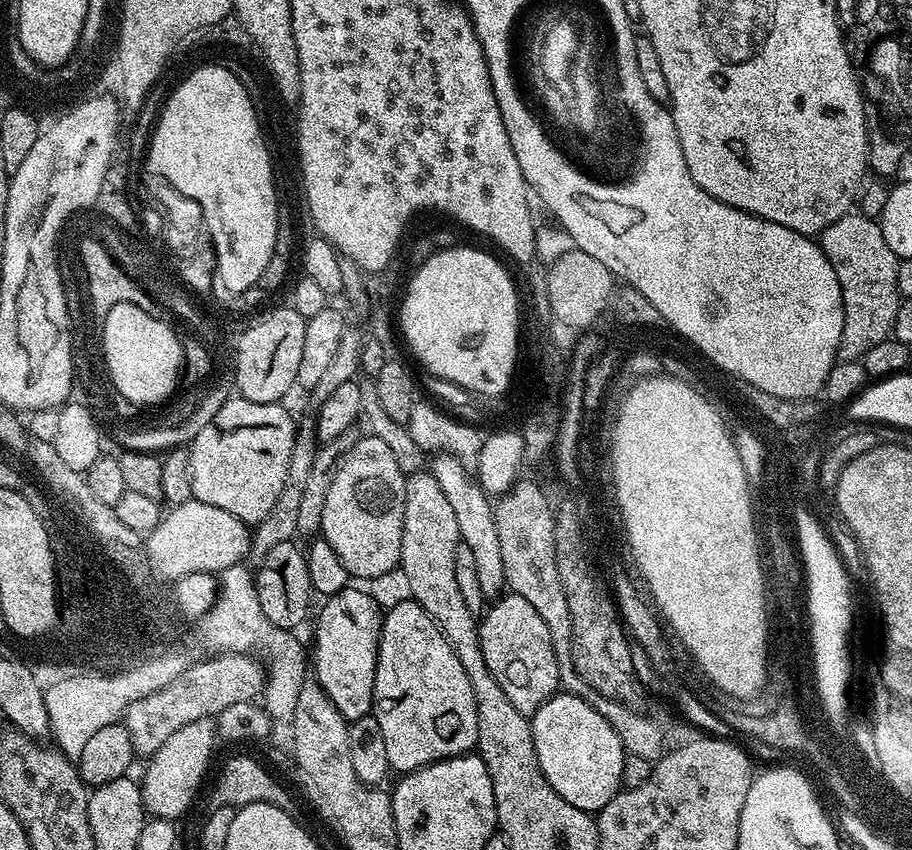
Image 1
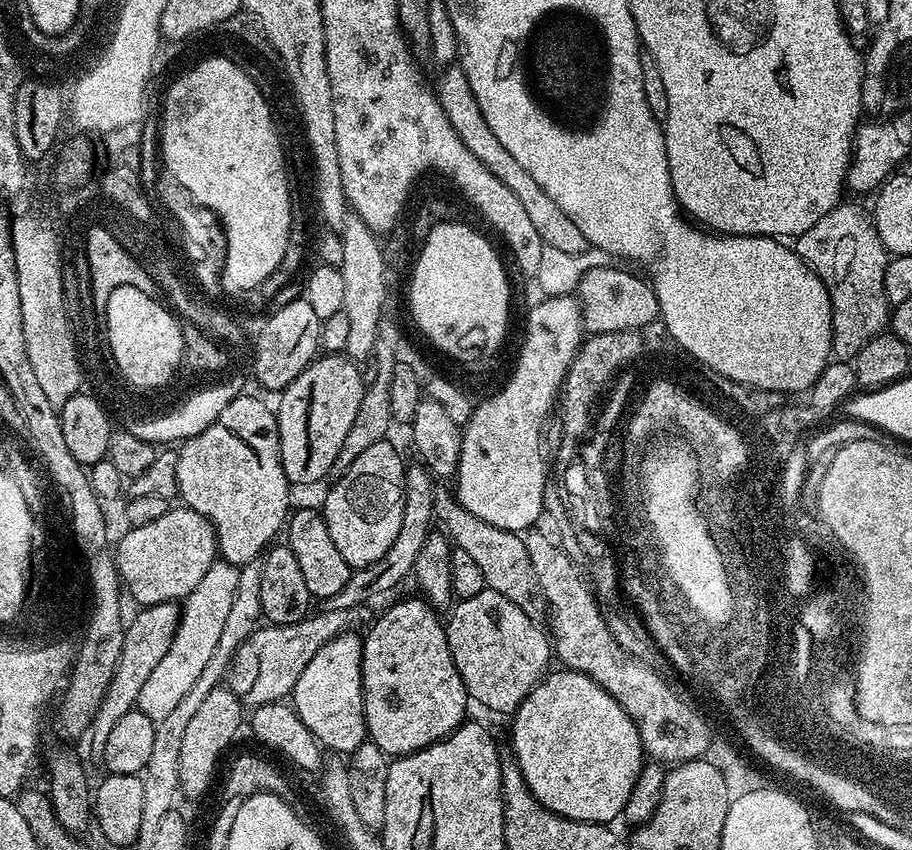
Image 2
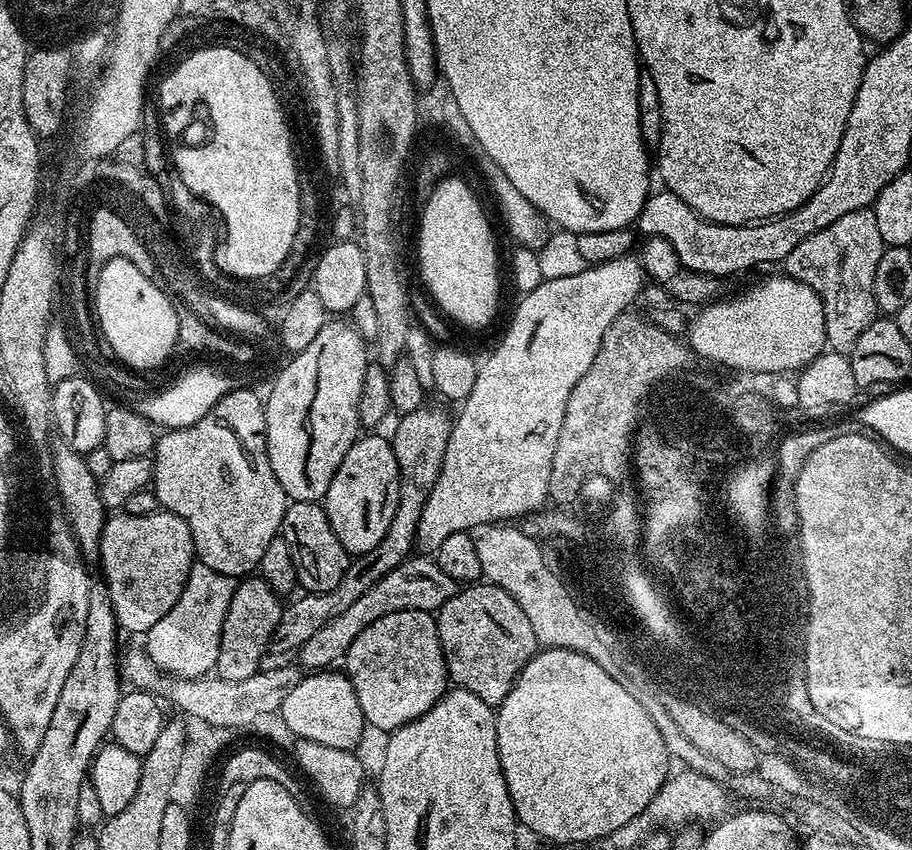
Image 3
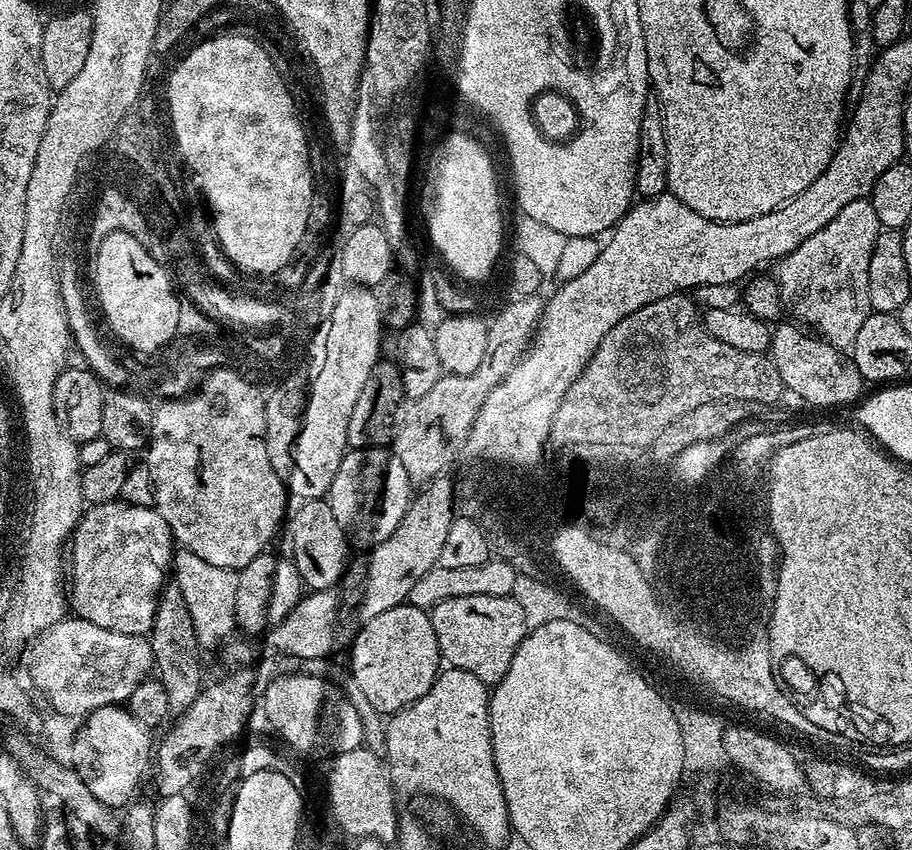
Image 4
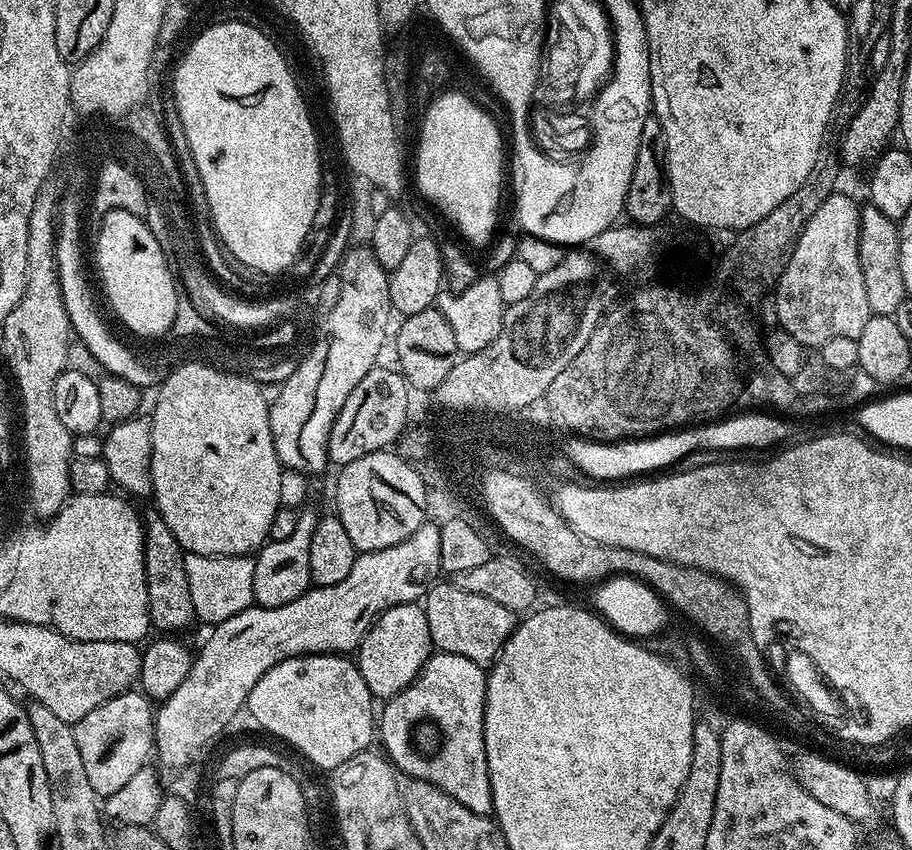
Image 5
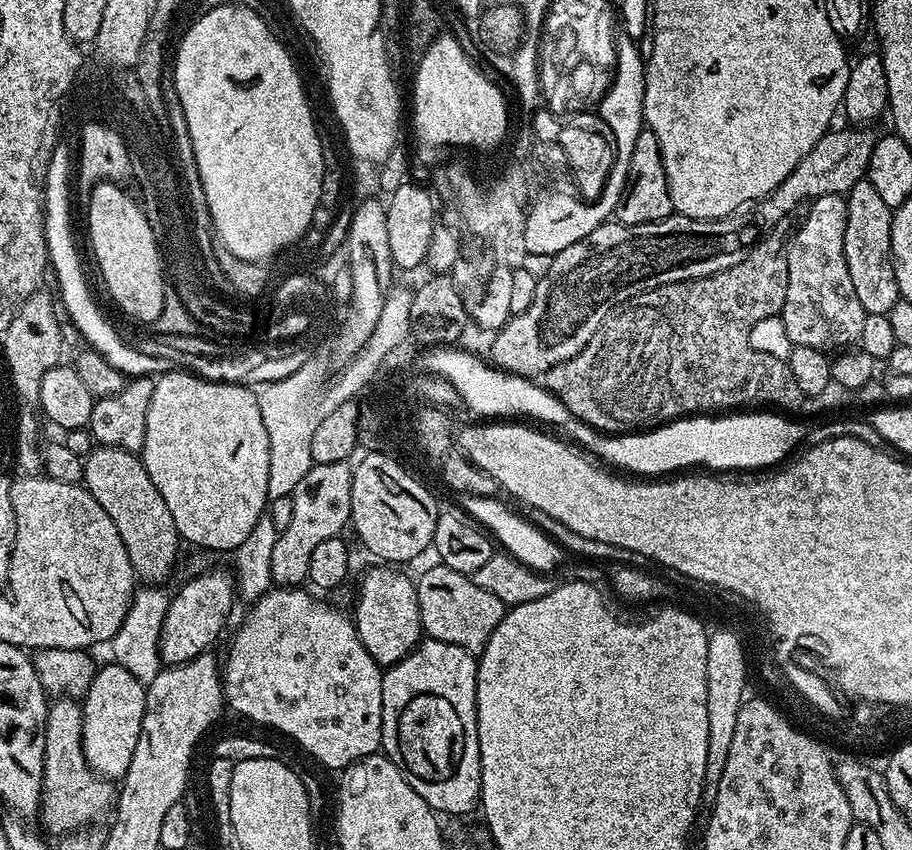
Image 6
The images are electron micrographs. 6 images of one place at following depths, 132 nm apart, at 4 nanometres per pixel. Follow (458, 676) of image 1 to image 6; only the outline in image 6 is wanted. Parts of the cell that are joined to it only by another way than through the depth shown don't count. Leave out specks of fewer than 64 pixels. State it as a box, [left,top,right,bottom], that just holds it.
[354,566,422,666]

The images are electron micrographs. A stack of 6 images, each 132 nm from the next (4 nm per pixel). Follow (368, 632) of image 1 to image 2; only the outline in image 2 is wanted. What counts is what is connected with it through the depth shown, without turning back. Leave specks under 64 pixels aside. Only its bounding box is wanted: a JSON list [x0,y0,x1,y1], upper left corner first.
[290,631,368,754]

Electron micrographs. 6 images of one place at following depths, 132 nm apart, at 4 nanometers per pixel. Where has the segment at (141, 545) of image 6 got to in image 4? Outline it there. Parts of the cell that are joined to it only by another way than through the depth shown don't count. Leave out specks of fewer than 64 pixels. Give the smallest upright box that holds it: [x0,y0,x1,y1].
[150,582,205,717]

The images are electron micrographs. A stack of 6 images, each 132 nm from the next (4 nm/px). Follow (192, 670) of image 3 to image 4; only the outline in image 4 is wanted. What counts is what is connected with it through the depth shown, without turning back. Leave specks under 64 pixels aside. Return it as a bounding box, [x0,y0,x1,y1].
[171,550,238,649]

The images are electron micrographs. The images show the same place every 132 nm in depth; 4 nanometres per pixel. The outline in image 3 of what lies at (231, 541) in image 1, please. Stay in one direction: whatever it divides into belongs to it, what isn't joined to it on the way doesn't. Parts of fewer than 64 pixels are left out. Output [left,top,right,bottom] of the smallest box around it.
[98,510,194,634]

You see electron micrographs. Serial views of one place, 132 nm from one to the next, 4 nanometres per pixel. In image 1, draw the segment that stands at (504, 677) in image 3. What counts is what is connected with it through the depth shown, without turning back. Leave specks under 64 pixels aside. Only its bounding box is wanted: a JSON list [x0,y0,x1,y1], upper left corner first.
[478,594,561,717]

